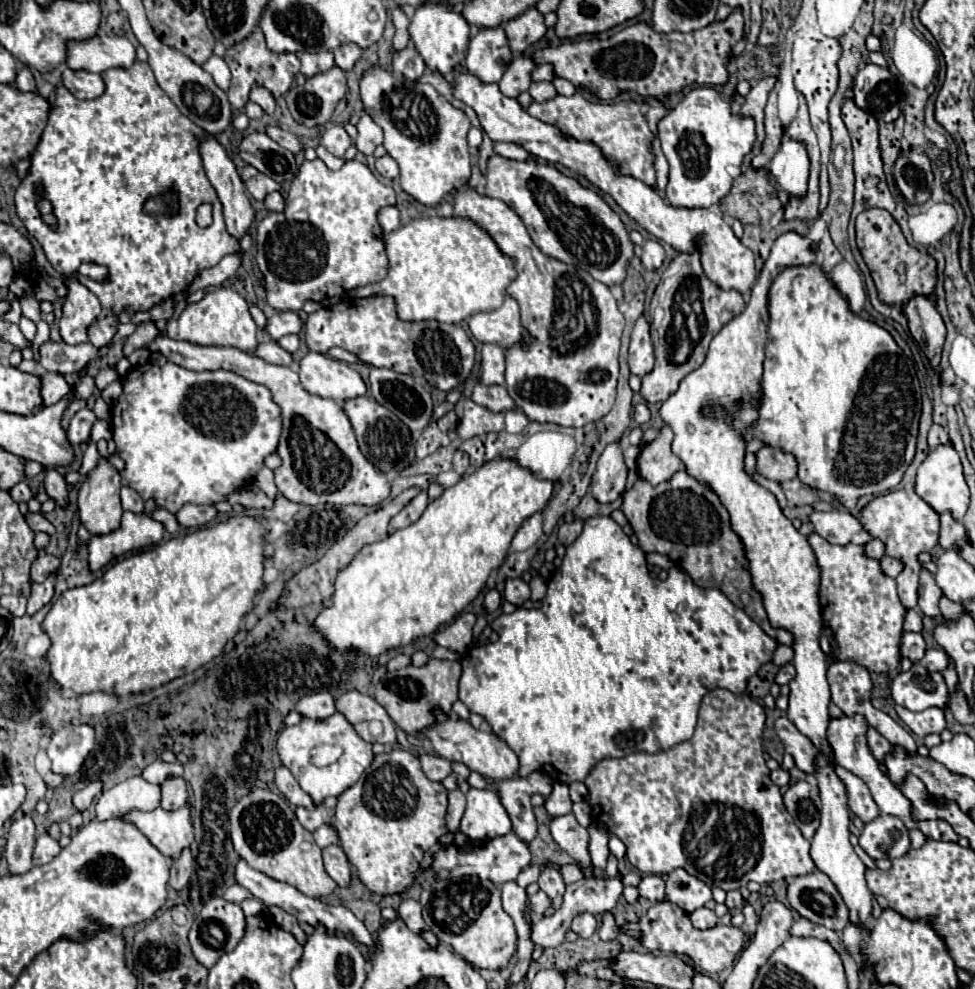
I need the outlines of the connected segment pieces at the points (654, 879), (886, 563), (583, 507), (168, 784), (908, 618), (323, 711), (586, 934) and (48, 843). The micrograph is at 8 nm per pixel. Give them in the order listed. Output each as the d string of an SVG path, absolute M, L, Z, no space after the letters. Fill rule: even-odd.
M643 875L637 885L641 897L649 899L651 903L663 901L663 877L659 875Z
M883 555L883 557L879 559L879 563L881 563L883 573L889 575L889 577L897 577L899 571L903 569L903 563L897 561L897 559L893 559L893 557L889 557L889 555Z
M585 495L583 499L581 499L581 503L573 509L573 513L575 513L575 517L579 517L579 519L589 519L589 517L593 517L593 515L609 515L611 511L613 511L613 503L607 503L607 505L601 505L599 501L595 501L595 497L591 497L591 495Z
M181 777L167 779L165 783L161 783L161 791L163 791L161 807L165 811L181 809L181 807L187 805L187 785L185 785L185 781Z
M909 609L904 618L903 631L920 633L921 627L923 627L923 625L921 625L921 615L919 615L919 611Z
M313 693L313 695L307 695L303 697L297 707L295 707L303 717L309 717L309 719L327 719L331 717L333 713L337 713L335 709L335 699L331 693Z
M579 913L573 923L571 923L571 931L575 931L581 939L589 939L597 929L597 921L591 913Z
M43 833L37 843L35 843L35 851L33 851L33 865L45 865L49 861L53 861L59 855L61 847L55 839L51 839L47 833Z

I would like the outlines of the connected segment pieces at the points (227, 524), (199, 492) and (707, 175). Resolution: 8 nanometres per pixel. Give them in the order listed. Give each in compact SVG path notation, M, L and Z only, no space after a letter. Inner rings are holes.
M247 515L231 517L231 519L223 521L223 523L213 525L213 527L205 527L205 529L199 529L199 531L183 535L183 537L173 537L173 539L169 539L165 543L159 543L159 545L147 549L147 551L141 551L141 553L131 555L131 557L125 557L123 561L119 561L113 567L109 567L93 583L63 591L61 597L53 603L53 607L49 609L49 613L43 619L43 631L51 639L51 647L49 647L47 655L45 655L45 661L49 665L51 677L57 681L57 685L63 691L73 691L75 695L103 691L103 693L113 693L117 697L123 697L123 695L129 695L129 693L143 693L145 689L161 687L161 685L169 683L169 681L173 681L175 677L193 673L197 667L209 663L211 659L215 659L217 655L223 653L225 643L239 631L241 619L253 607L253 599L261 591L261 575L263 575L263 561L265 561L263 539L265 539L265 529L257 519L247 517Z
M145 363L133 367L123 379L123 393L111 407L111 431L115 441L115 455L125 461L121 485L135 489L143 501L153 499L157 507L177 513L185 503L213 505L225 501L227 495L255 481L267 455L277 451L281 435L281 409L271 399L265 385L247 381L245 377L217 369L217 371L189 371L175 363L157 367Z
M697 87L659 123L661 149L669 163L667 201L673 207L707 209L717 205L731 191L731 165L741 165L755 141L755 123L749 117L731 113L731 105L711 87Z

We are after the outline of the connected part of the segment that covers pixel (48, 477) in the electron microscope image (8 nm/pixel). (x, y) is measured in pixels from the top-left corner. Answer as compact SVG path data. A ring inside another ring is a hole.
M51 469L51 471L45 471L45 491L51 499L55 499L55 503L59 507L67 507L69 505L69 493L67 493L67 485L65 485L65 477Z

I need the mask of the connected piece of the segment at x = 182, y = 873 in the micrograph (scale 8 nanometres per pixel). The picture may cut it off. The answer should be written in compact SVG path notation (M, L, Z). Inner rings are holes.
M185 847L181 851L181 855L177 859L173 859L171 863L171 877L169 877L169 885L173 889L185 889L189 883L189 877L193 873L193 857L189 847Z

